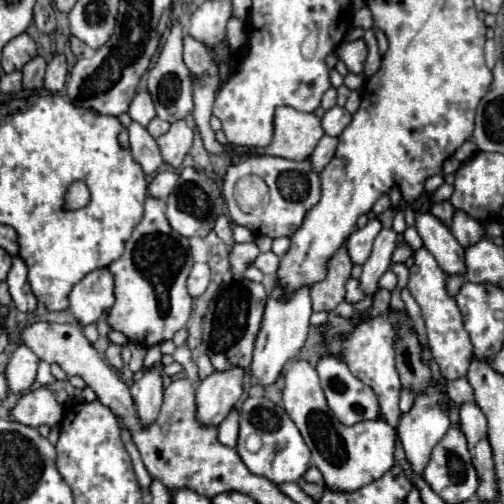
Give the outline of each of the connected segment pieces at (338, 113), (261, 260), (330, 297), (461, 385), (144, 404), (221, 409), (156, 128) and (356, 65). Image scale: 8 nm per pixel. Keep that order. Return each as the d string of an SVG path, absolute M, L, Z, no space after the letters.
M334 106L334 108L330 108L326 114L324 114L324 118L322 118L322 128L324 128L324 132L328 134L328 136L340 136L342 134L342 130L350 124L350 120L352 120L352 114L348 112L348 110L344 110L344 108L340 108L340 106Z
M264 252L264 254L260 254L260 256L256 258L254 266L256 266L258 270L262 270L264 274L272 276L272 274L276 274L276 270L278 270L278 262L280 262L280 258L278 258L274 252Z
M344 242L326 264L326 278L310 288L312 310L334 310L334 306L344 300L344 284L350 278L352 266L354 264L350 262L350 254Z
M458 378L458 380L450 380L450 384L446 382L448 386L448 398L452 402L452 408L450 408L450 420L452 424L458 422L458 410L462 404L466 402L474 402L474 390L470 386L470 382L466 378Z
M154 364L152 368L146 368L142 378L130 386L132 398L138 406L138 414L144 424L152 424L160 412L162 390L164 390L162 378L164 378L162 364Z
M240 368L214 372L196 388L196 418L204 426L218 426L242 396L244 372Z
M158 116L148 124L148 132L150 132L154 138L162 136L164 132L168 132L168 128L170 128L170 124L168 124L168 122L164 122L164 120L160 120Z
M360 38L360 40L352 40L352 42L342 42L342 44L336 48L336 56L348 66L350 72L362 74L364 62L366 62L366 56L368 56L366 42L364 42L362 38Z

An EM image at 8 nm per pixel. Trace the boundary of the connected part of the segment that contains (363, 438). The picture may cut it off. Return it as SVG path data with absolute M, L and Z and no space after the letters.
M294 360L286 370L284 406L288 416L298 426L306 446L310 448L312 462L322 472L326 488L338 492L354 492L382 478L394 466L396 428L380 420L360 422L358 426L344 426L328 408L320 388L318 372L310 362Z

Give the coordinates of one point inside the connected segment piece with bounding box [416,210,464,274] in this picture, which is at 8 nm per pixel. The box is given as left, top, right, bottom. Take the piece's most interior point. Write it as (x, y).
(437, 237)

